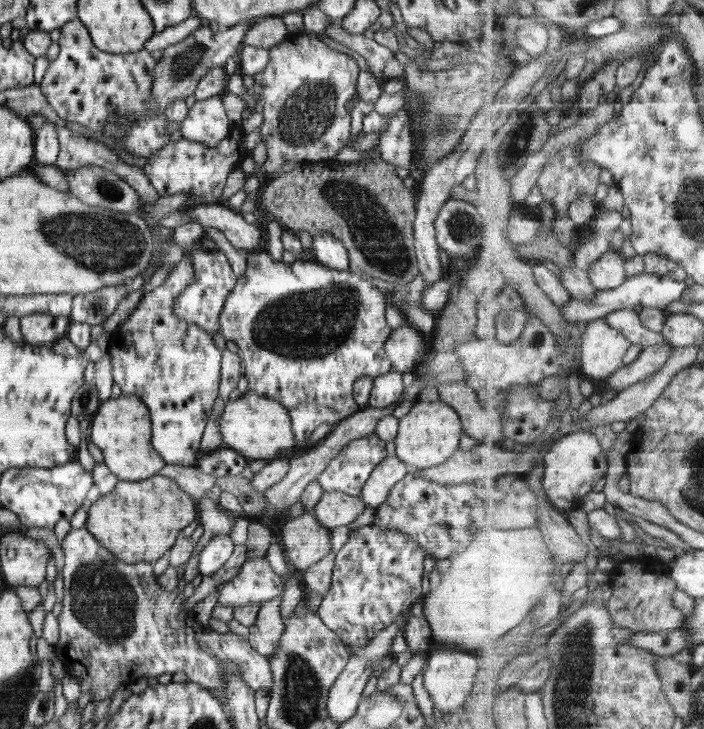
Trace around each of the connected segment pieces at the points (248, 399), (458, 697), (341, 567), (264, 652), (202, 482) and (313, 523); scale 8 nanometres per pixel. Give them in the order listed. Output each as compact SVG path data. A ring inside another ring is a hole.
M254 391L246 392L235 401L226 402L218 423L220 423L222 446L238 451L240 455L249 460L269 462L296 445L288 409L282 403L257 395Z
M461 648L458 651L438 650L427 654L428 665L424 672L424 688L431 696L434 708L441 713L456 713L465 705L467 696L473 689L479 665L477 653L473 649Z
M376 523L356 528L338 552L331 577L331 584L317 611L317 616L347 646L365 647L378 632L410 613L412 605L419 601L424 582L424 549L410 535L398 529L382 528Z
M283 593L260 608L258 619L250 626L249 644L252 649L262 656L268 657L276 653L280 647L280 640L285 626L280 614Z
M168 463L160 469L160 475L171 478L184 493L197 503L198 499L208 493L216 484L218 475L204 473L198 467L178 466L178 463Z
M313 512L287 520L281 536L288 560L299 571L306 571L331 551L331 529L322 525Z

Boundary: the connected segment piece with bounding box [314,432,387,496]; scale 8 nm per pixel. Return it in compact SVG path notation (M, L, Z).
M374 432L348 442L314 480L322 485L324 491L358 496L374 467L386 457L386 442Z

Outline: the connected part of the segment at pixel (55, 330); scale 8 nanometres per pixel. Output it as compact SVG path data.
M32 313L19 319L24 342L31 345L51 346L67 334L69 316L50 316L46 313Z

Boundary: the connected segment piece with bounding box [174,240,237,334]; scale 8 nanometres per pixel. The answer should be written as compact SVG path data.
M201 240L192 243L185 249L184 257L192 260L194 268L194 281L186 285L186 289L176 297L174 301L174 314L178 318L194 323L202 327L207 333L214 334L220 332L220 311L224 307L226 295L232 291L236 285L237 276L234 274L228 257L220 250L210 253L202 247Z

